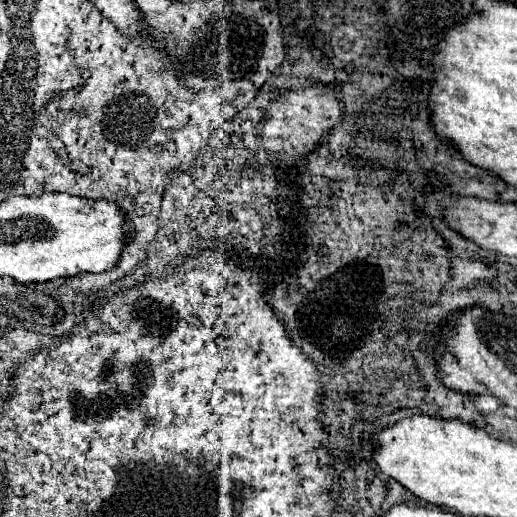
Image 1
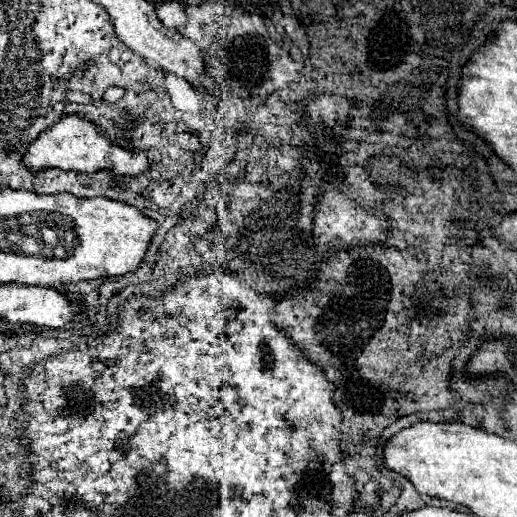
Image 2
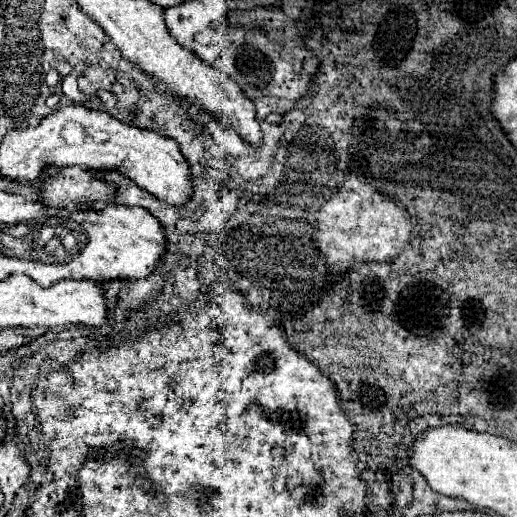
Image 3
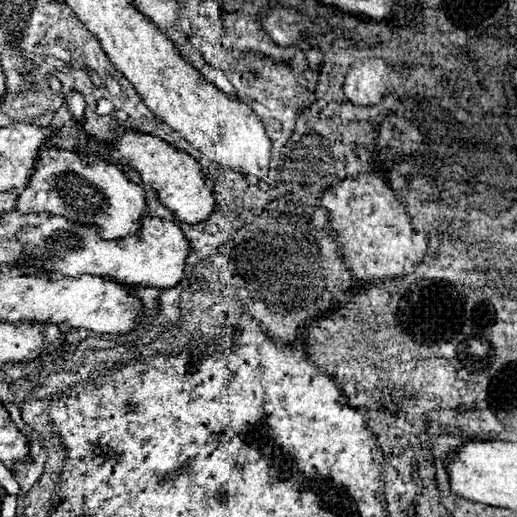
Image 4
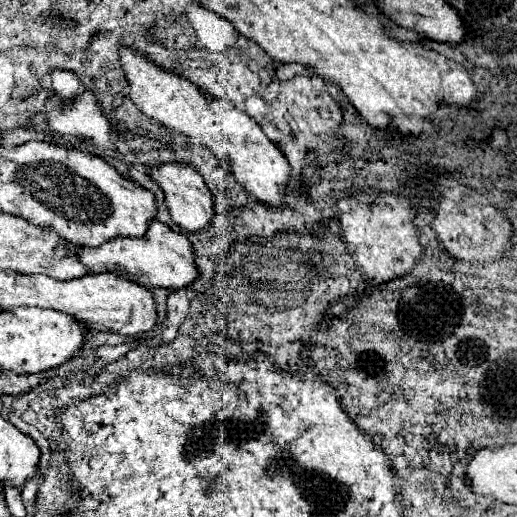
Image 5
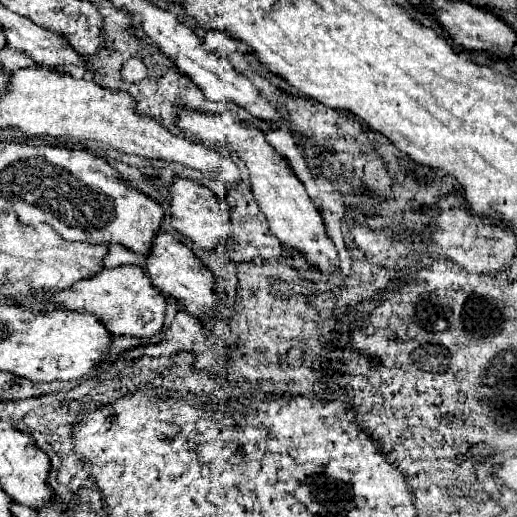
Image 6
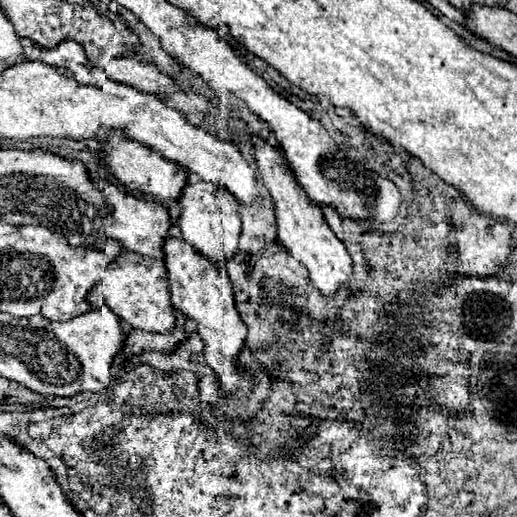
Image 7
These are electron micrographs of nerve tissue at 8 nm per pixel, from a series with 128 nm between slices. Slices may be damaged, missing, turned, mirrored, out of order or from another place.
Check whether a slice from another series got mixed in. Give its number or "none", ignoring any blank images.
none

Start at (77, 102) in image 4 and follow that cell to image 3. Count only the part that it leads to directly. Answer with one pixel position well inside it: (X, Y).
(74, 136)

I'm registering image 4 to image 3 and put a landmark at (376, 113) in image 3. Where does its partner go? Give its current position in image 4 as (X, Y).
(370, 111)

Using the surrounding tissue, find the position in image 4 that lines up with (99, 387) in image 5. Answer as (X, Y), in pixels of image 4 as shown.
(105, 389)

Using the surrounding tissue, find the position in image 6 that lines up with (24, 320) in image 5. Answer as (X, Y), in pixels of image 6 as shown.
(24, 320)

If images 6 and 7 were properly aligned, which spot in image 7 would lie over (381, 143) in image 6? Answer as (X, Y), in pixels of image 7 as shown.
(381, 136)

